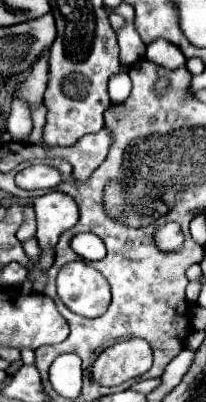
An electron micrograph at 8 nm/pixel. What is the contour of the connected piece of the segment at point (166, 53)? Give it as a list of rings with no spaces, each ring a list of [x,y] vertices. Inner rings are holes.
[[[155,40],[147,46],[147,54],[145,54],[151,62],[163,66],[163,68],[169,68],[169,70],[175,70],[179,66],[185,66],[187,58],[181,54],[179,48],[175,48],[171,42],[167,40]]]

